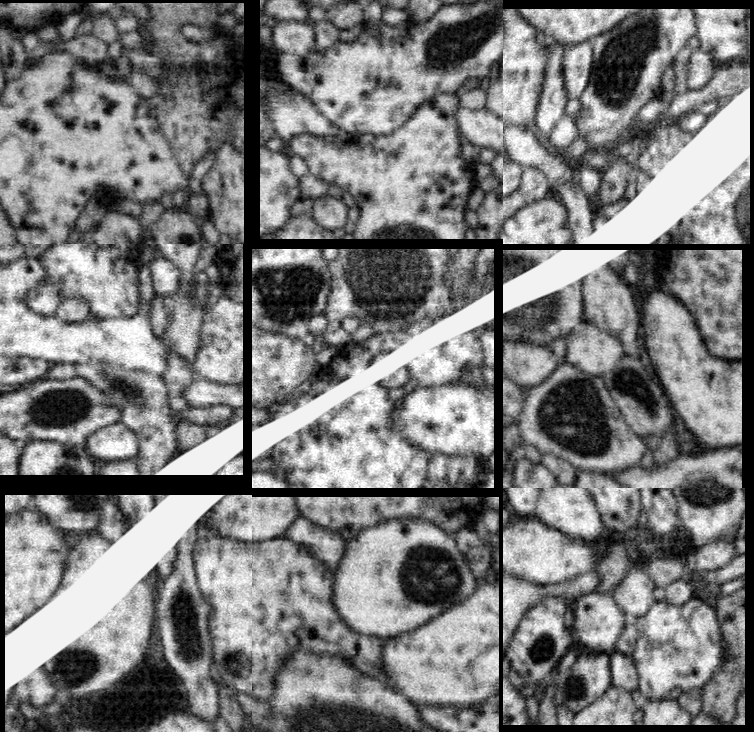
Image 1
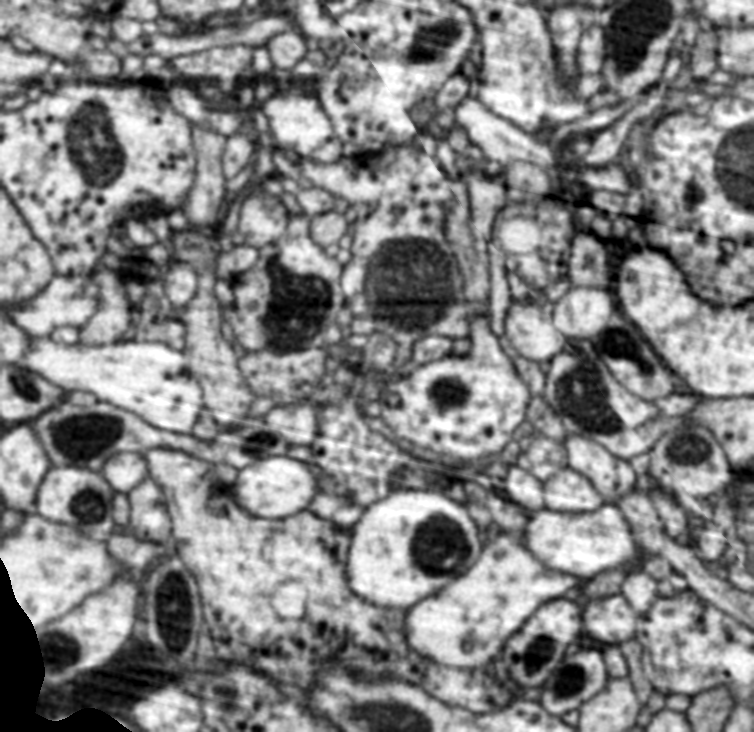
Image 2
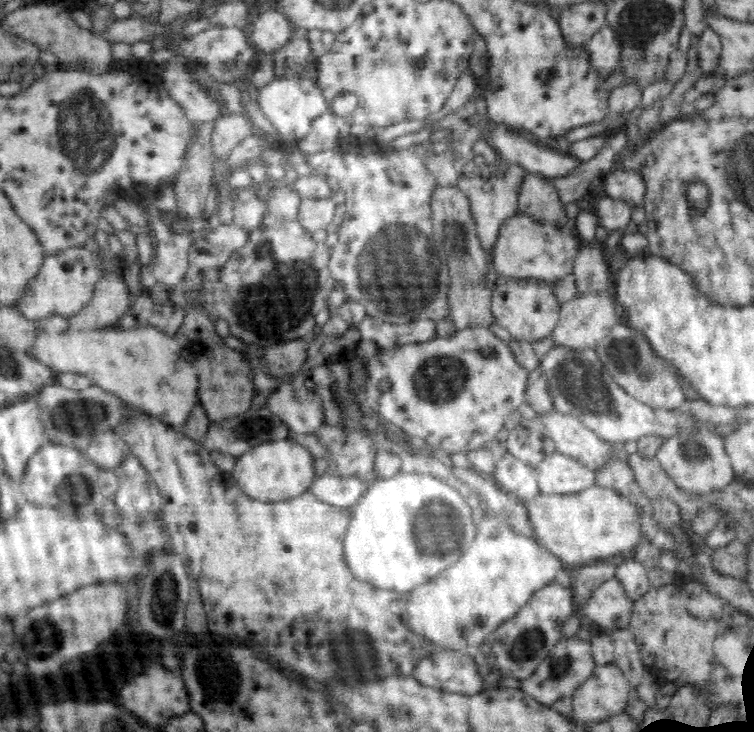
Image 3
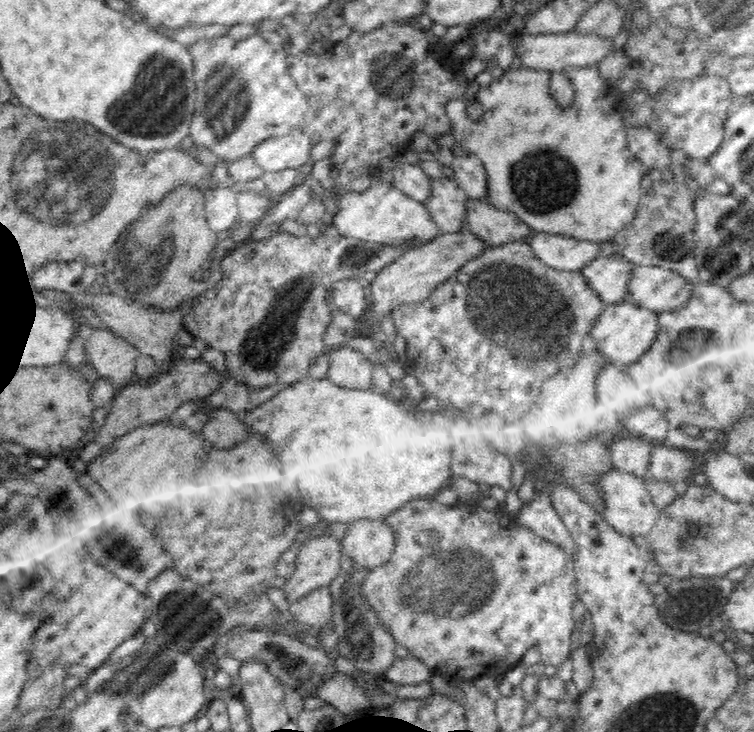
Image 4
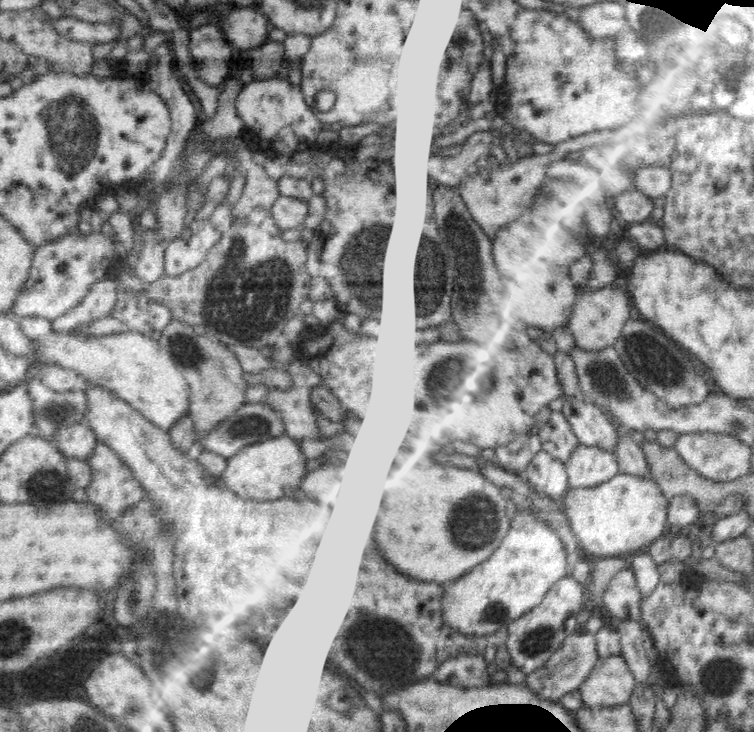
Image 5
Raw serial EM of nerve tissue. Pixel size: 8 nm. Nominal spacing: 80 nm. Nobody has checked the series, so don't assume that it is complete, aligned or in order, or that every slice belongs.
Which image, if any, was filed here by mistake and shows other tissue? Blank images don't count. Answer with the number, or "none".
4

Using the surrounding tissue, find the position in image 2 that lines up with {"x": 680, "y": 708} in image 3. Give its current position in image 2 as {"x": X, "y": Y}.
{"x": 688, "y": 719}

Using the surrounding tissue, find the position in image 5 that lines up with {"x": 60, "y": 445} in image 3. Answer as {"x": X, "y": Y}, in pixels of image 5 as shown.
{"x": 40, "y": 447}

